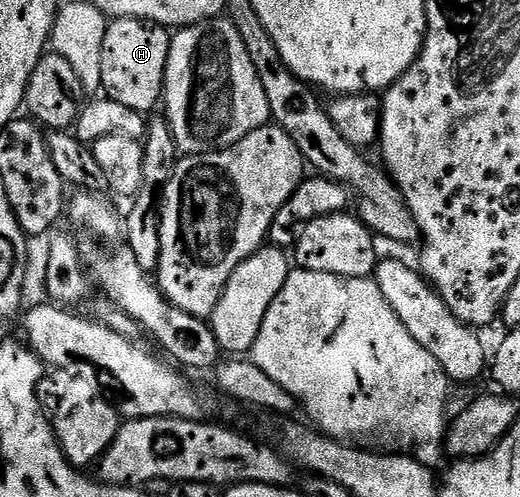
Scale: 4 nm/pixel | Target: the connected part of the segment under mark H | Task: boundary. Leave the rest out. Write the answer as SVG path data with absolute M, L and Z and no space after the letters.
M136 16L112 19L101 46L101 82L106 99L121 102L121 106L144 114L150 114L158 104L160 107L165 96L171 37L168 29L151 20L139 20Z

